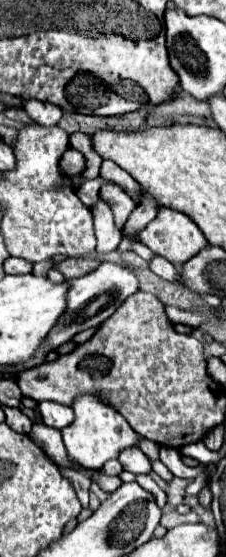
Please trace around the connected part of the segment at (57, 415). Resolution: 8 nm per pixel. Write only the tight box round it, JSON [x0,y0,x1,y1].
[39,402,73,430]

